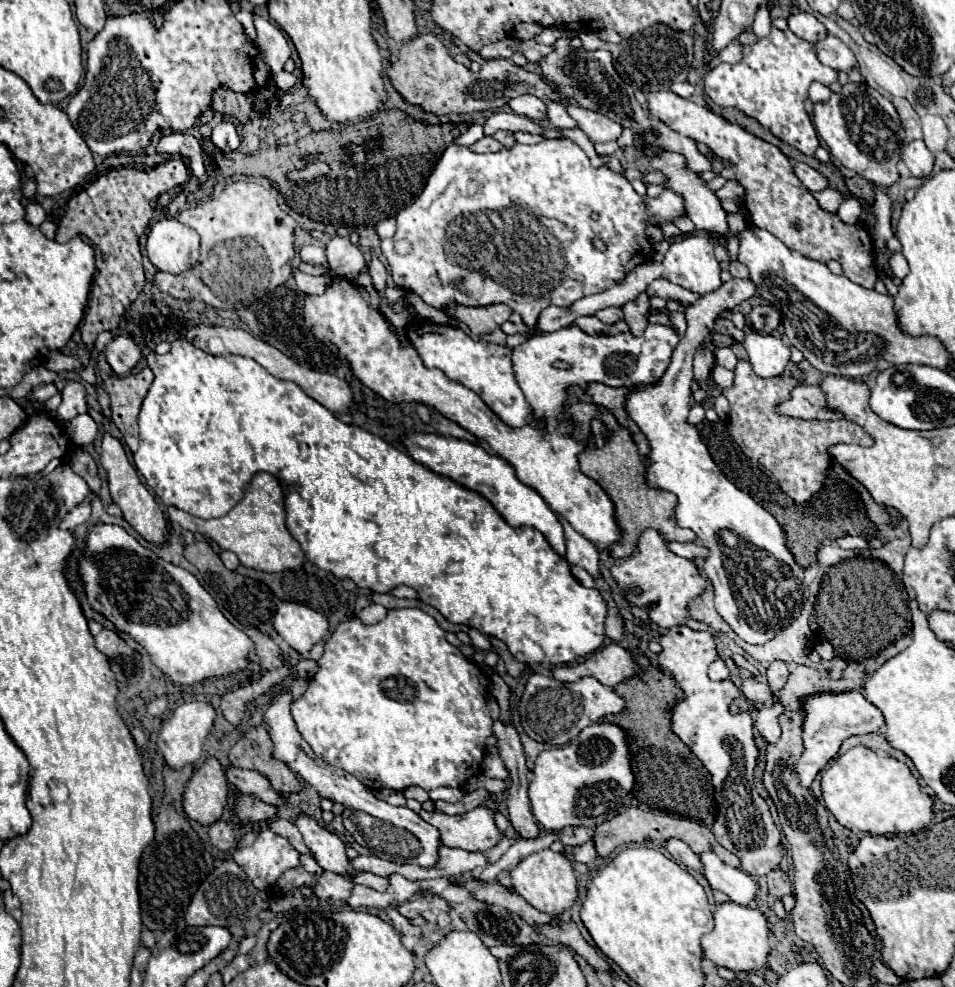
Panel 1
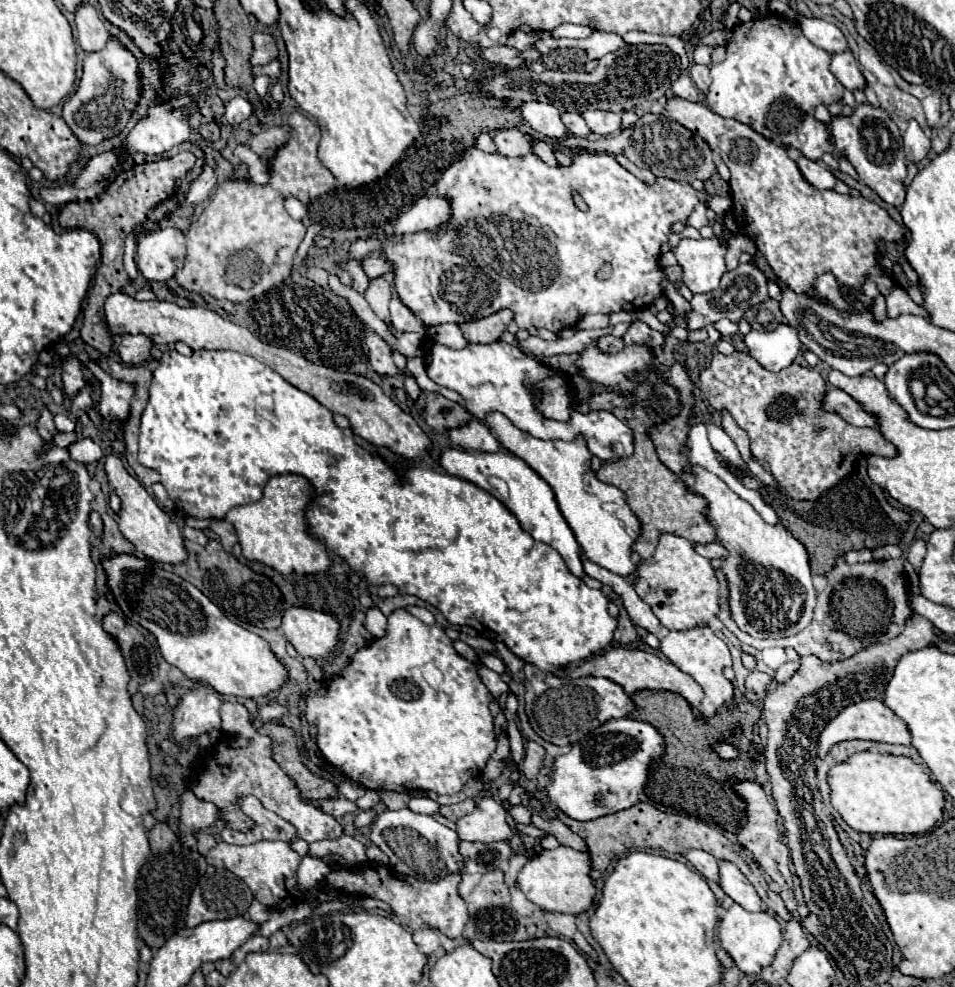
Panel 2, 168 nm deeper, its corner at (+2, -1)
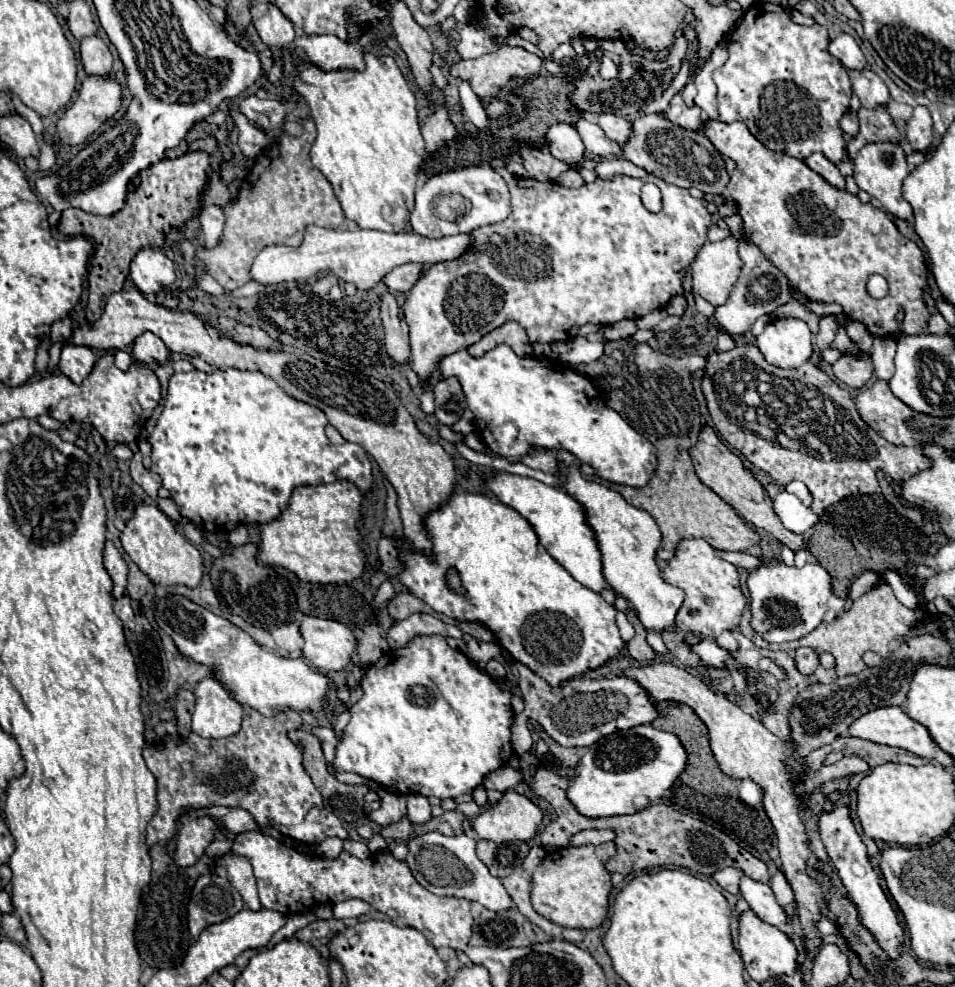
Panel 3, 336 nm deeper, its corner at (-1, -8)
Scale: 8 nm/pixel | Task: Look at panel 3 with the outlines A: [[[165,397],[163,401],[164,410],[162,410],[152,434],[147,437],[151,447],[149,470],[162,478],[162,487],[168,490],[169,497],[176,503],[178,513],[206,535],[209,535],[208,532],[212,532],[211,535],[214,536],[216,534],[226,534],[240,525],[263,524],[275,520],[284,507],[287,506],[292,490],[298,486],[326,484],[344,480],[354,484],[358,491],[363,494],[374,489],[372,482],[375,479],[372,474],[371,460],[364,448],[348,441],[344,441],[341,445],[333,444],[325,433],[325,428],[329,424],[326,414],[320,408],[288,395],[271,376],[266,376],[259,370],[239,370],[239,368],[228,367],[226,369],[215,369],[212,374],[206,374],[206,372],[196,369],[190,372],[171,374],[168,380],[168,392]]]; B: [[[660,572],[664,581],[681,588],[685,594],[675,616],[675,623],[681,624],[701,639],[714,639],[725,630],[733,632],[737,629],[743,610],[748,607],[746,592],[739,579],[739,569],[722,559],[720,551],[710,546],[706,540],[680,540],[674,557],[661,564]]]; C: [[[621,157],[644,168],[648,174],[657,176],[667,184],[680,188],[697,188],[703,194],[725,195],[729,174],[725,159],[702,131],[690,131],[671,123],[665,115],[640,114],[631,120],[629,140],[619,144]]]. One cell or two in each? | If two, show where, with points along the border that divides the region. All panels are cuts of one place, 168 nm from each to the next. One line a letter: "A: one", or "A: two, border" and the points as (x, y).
A: one
B: one
C: one

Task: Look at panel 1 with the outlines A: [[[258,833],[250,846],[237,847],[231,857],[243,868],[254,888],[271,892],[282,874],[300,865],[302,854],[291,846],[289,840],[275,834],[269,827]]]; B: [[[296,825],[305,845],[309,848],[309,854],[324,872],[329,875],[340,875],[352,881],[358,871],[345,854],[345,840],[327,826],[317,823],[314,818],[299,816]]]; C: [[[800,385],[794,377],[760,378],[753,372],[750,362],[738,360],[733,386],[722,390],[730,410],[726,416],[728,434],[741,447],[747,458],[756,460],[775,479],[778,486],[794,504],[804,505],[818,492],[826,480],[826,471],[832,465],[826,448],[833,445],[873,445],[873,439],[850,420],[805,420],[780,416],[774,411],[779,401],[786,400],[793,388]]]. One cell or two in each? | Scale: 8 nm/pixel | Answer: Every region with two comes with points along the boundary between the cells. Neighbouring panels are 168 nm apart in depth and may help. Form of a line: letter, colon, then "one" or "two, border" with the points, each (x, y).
A: one
B: one
C: one

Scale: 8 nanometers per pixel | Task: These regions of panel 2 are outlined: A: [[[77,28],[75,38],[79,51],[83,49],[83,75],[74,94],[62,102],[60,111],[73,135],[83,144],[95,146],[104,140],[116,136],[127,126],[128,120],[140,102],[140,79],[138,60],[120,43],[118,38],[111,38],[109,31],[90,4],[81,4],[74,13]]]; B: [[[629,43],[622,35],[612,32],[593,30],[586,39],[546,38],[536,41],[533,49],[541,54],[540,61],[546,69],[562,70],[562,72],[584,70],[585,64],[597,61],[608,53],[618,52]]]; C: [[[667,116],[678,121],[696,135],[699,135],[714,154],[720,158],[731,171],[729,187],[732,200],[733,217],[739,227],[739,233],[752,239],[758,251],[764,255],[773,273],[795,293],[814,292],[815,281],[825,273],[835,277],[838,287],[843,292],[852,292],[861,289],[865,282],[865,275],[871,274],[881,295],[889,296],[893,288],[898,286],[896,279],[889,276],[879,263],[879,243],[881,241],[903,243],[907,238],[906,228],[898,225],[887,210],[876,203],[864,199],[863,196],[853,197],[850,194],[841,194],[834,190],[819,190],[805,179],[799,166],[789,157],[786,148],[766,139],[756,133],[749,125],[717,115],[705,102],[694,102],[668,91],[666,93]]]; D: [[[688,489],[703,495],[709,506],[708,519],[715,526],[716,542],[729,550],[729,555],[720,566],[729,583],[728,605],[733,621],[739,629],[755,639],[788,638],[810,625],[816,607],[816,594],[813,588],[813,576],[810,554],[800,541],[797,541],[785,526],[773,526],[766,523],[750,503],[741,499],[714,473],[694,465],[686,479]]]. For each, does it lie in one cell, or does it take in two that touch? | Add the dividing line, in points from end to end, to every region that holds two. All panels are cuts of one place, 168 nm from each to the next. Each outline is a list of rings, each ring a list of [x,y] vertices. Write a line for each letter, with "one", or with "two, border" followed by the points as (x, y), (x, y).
A: two, border (110, 37), (100, 50), (85, 54)
B: one
C: one
D: one

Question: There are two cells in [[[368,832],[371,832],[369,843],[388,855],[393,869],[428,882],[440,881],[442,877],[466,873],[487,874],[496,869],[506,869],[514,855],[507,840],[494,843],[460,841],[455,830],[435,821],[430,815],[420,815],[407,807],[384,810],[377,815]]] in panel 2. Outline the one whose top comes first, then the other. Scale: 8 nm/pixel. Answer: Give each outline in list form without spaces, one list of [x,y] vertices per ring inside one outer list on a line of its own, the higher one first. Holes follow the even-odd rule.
[[[407,807],[384,810],[377,815],[368,832],[371,832],[369,843],[388,855],[393,869],[419,880],[434,882],[442,880],[442,877],[461,875],[466,864],[459,851],[460,840],[455,830],[435,821],[430,815],[420,815]]]
[[[507,840],[494,843],[459,842],[459,851],[466,861],[462,874],[487,874],[496,869],[506,869],[508,861],[514,855]]]

